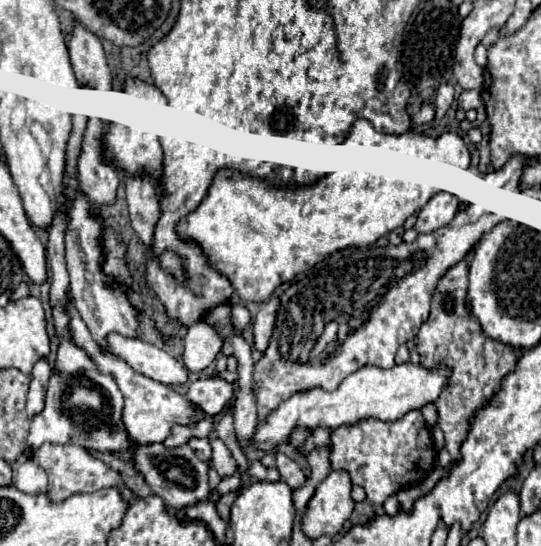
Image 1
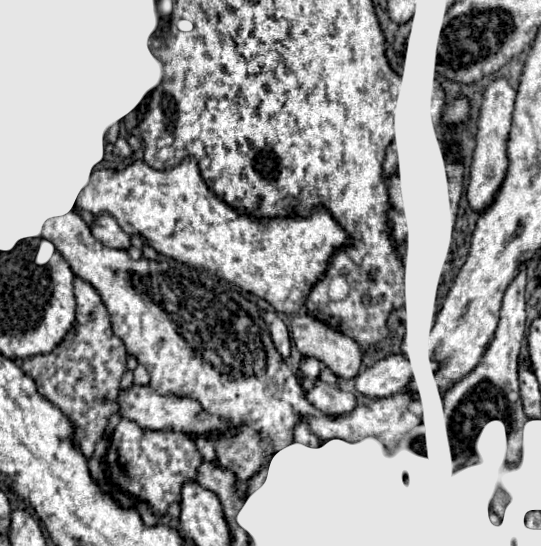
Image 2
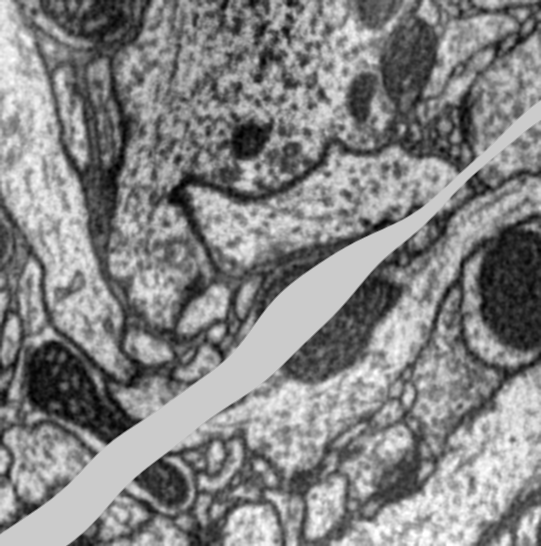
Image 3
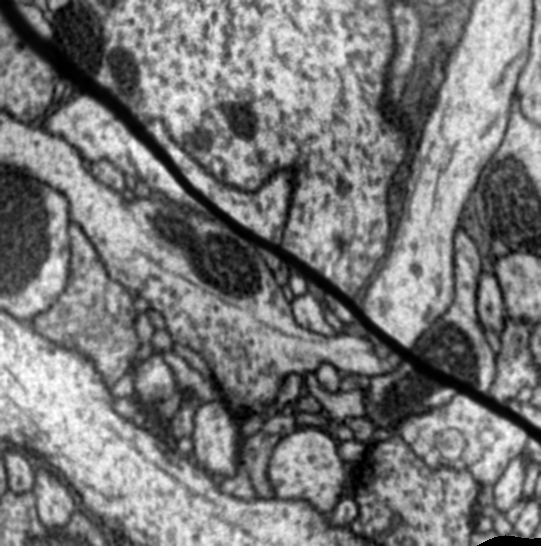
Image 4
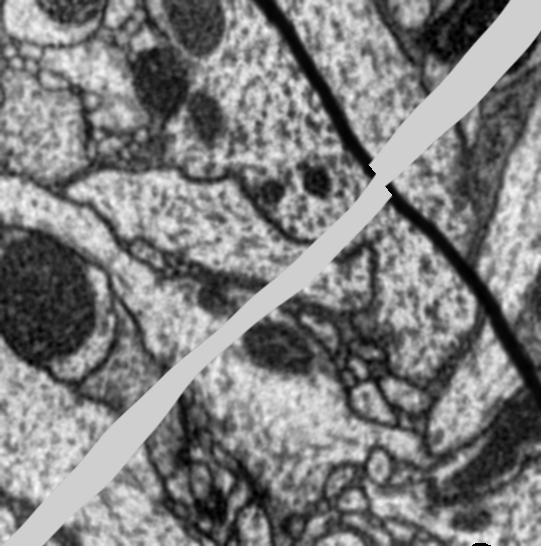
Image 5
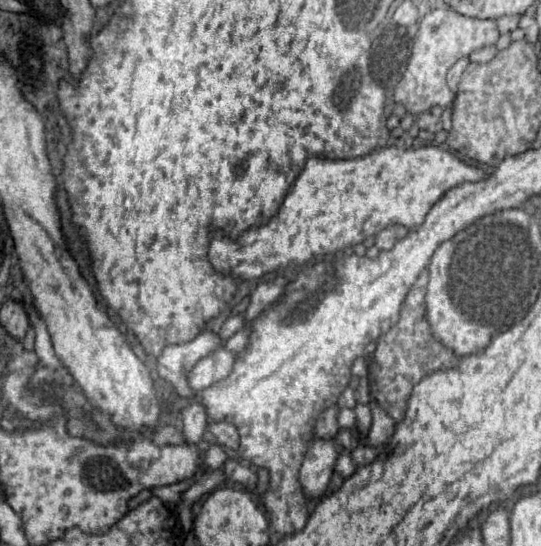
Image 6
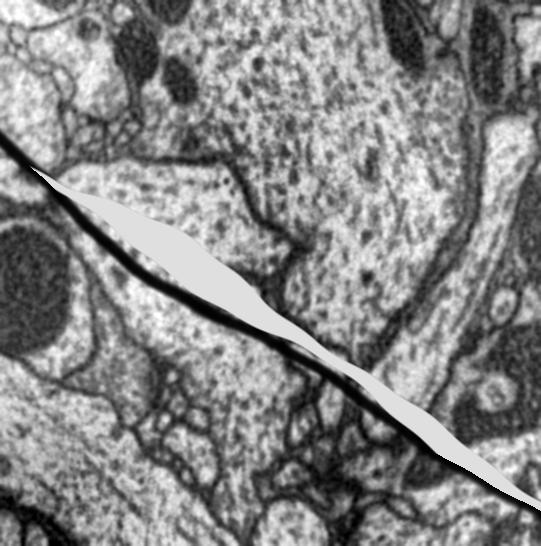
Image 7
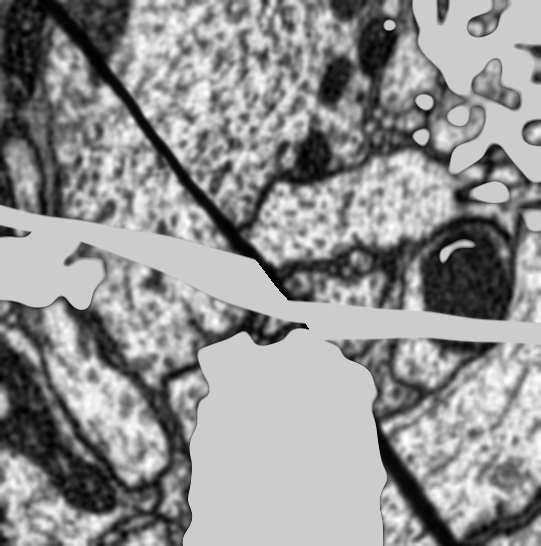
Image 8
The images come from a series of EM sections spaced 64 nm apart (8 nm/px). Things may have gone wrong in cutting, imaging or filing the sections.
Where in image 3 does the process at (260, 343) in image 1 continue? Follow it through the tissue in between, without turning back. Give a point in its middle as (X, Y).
(243, 298)

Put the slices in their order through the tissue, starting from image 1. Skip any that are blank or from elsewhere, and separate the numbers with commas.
1, 2, 3, 4, 5, 6, 7, 8

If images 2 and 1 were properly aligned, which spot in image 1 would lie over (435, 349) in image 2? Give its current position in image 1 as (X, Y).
(130, 334)

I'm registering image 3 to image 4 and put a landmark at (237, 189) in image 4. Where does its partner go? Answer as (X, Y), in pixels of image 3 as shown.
(255, 205)

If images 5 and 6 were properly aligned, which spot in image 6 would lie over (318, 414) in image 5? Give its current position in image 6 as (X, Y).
(255, 377)

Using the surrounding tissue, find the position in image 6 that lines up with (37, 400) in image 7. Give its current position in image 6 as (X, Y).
(482, 381)

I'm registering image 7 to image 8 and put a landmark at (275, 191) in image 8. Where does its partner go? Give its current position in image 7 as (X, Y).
(232, 180)

